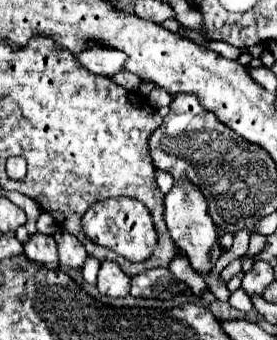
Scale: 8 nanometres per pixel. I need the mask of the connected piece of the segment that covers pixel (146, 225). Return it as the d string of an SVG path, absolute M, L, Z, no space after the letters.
M129 197L105 199L105 201L93 203L83 217L83 231L93 243L105 249L111 249L117 255L123 255L129 261L149 259L149 255L153 253L153 247L157 245L157 233L147 207L141 201L129 199Z

